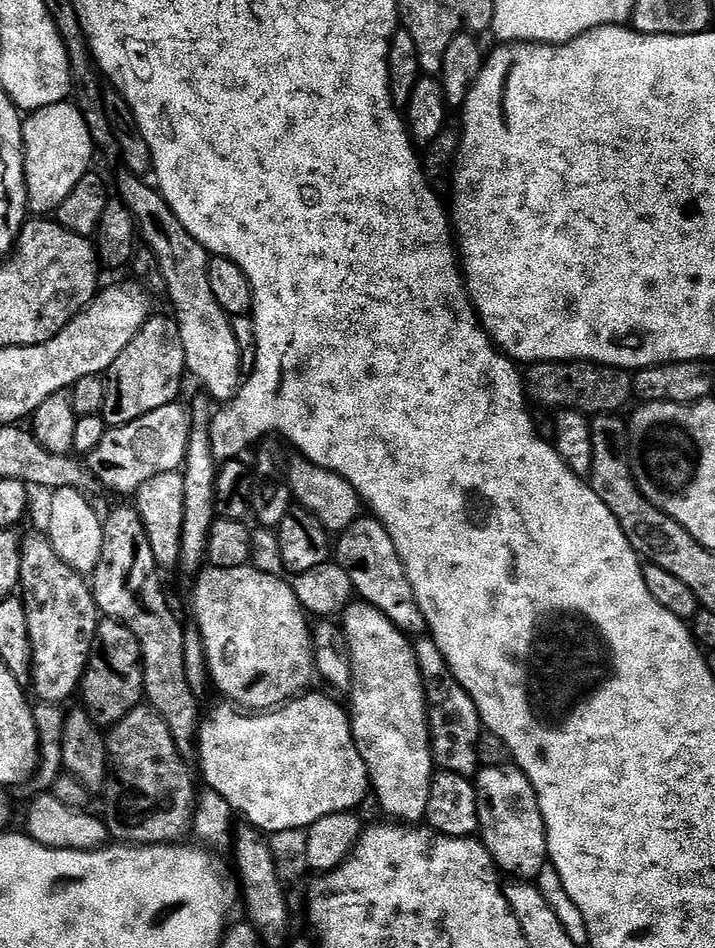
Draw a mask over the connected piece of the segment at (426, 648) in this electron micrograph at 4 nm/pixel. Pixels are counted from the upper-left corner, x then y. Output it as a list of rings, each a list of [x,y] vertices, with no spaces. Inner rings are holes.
[[[419,637],[415,641],[414,651],[422,665],[423,677],[428,679],[426,686],[429,690],[429,703],[443,710],[443,718],[439,720],[436,727],[433,725],[430,730],[435,763],[439,769],[469,778],[473,777],[479,769],[477,742],[480,732],[482,733],[482,721],[477,704],[456,678],[448,673],[447,660],[433,637]]]

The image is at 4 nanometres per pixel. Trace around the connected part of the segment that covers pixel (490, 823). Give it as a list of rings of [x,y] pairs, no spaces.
[[[511,767],[484,768],[479,773],[478,788],[482,793],[482,839],[499,869],[505,868],[512,876],[536,878],[549,859],[548,830],[544,827],[540,802],[527,775],[521,772],[519,767]]]

